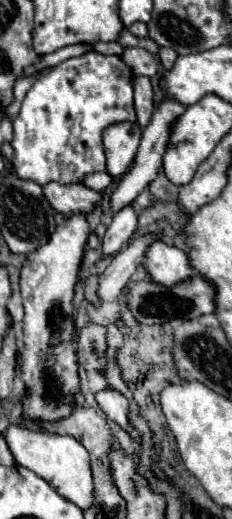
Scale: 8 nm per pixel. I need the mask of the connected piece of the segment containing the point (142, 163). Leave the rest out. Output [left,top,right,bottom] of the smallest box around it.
[112,98,186,212]

